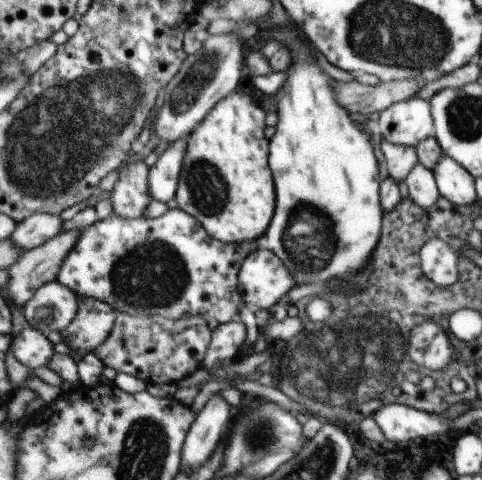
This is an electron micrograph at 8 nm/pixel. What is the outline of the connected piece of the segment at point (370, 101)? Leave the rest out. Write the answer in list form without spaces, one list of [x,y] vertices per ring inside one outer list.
[[[352,81],[336,82],[335,90],[340,104],[348,112],[366,116],[374,112],[381,113],[392,104],[414,98],[423,85],[414,81],[380,81],[376,86],[366,86],[361,82]]]

